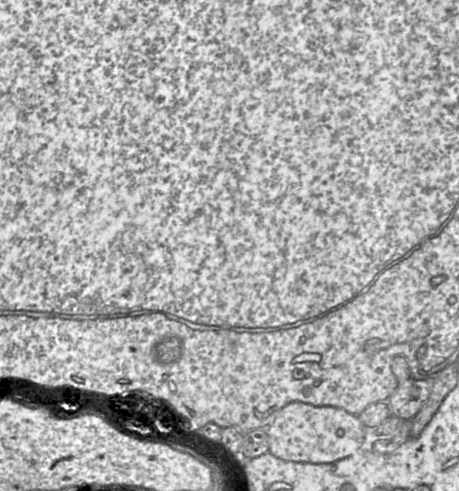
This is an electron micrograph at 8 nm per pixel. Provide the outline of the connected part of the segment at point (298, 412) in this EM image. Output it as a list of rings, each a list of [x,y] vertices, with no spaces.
[[[291,402],[283,407],[266,430],[269,453],[285,461],[303,463],[336,462],[351,456],[371,440],[357,415],[337,407],[302,402]]]

